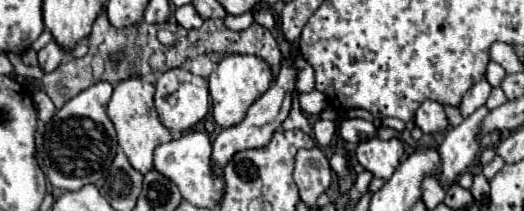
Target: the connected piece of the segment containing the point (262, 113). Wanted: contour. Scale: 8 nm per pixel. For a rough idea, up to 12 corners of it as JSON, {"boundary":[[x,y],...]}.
{"boundary":[[287,57],[245,119],[213,141],[211,171],[265,147],[287,119],[295,69]]}

